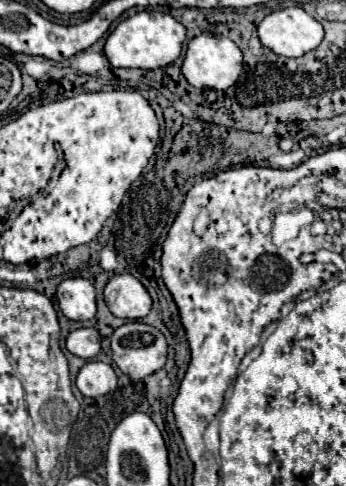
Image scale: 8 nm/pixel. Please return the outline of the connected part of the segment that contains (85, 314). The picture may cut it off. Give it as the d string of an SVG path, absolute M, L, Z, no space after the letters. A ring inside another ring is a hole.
M68 278L60 282L56 298L62 314L70 320L88 322L96 316L96 290L84 278Z

